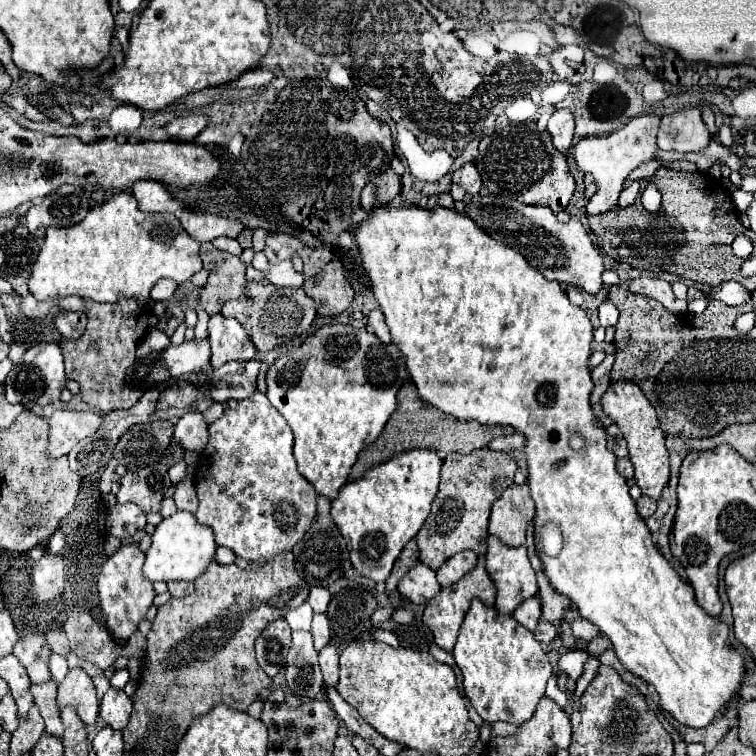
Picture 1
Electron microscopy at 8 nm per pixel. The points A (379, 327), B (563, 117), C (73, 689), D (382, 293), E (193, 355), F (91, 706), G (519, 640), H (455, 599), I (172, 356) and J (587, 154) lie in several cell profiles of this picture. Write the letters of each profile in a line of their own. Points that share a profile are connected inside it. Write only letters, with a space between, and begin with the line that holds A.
A
B
C F
D
E I
G
H
J

